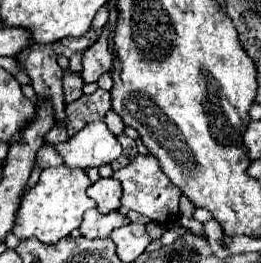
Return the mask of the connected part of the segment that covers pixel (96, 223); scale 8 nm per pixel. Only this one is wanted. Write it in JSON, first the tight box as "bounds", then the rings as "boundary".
{"bounds":[79,209,131,239],"boundary":[[[89,209],[85,213],[85,219],[79,229],[81,229],[83,237],[95,239],[95,237],[109,237],[113,229],[123,227],[127,223],[131,223],[131,219],[125,213],[121,213],[119,209],[111,211],[111,213],[101,213],[97,209]]]}

